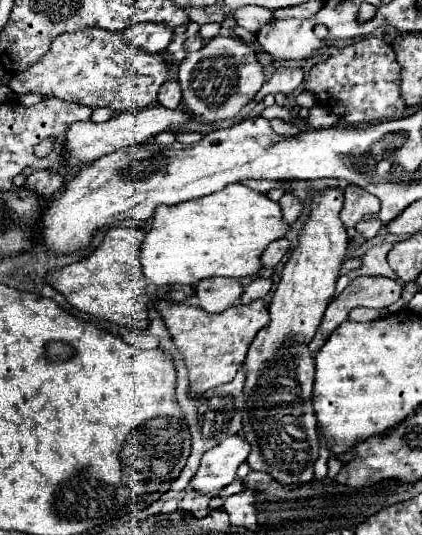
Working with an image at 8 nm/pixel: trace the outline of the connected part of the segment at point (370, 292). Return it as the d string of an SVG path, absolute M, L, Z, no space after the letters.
M381 276L355 278L337 298L333 298L329 302L323 322L317 328L317 334L309 344L309 350L313 354L317 354L319 348L325 344L325 340L331 336L331 332L349 318L349 312L353 308L359 308L359 306L387 308L401 298L401 290L403 290L403 286L397 280L389 280L389 278L381 278Z

